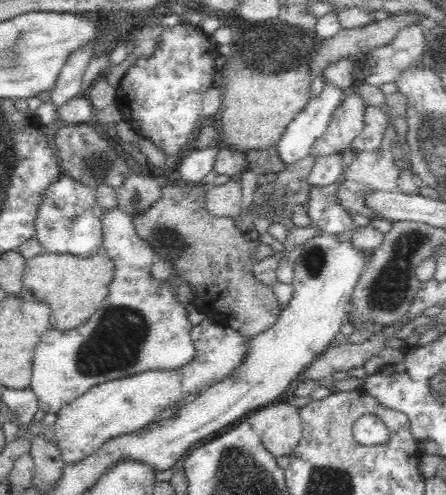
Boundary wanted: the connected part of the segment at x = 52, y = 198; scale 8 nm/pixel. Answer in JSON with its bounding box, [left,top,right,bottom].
[34,175,104,258]

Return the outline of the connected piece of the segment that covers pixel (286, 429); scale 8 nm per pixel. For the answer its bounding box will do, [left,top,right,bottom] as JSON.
[246,402,302,457]

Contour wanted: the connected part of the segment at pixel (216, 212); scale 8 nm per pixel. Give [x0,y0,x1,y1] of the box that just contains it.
[206,176,242,217]

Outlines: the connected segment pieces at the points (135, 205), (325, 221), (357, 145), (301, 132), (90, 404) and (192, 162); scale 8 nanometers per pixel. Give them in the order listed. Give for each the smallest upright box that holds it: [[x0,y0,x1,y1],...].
[[117,174,161,217],[306,184,354,235],[348,105,388,154],[276,83,345,168],[51,320,247,464],[179,140,224,183]]

